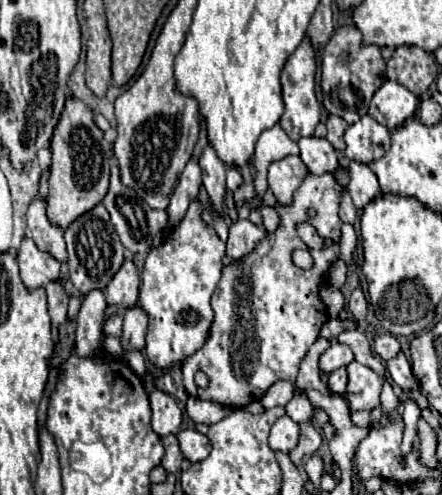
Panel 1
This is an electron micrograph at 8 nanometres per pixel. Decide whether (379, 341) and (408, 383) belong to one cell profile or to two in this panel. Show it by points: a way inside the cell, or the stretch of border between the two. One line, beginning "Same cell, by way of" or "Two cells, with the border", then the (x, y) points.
Two cells, with the border (385, 361), (390, 360), (390, 358), (394, 358), (394, 356), (396, 356), (396, 354), (398, 354), (398, 352), (401, 352), (402, 350)

